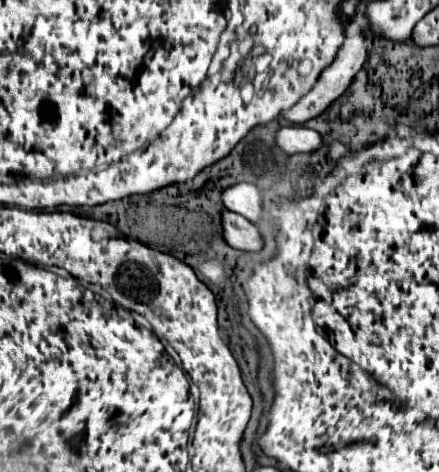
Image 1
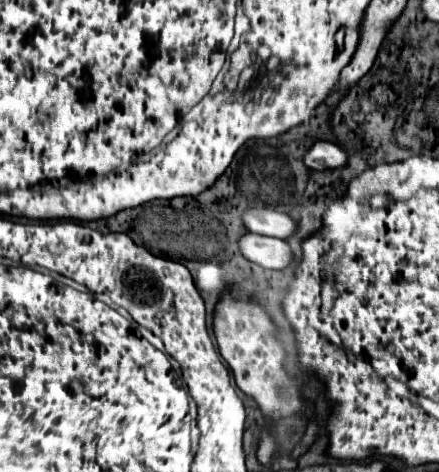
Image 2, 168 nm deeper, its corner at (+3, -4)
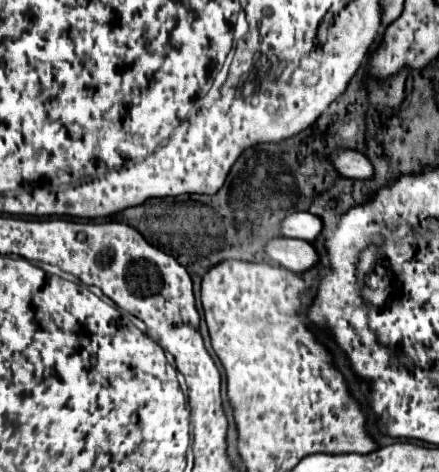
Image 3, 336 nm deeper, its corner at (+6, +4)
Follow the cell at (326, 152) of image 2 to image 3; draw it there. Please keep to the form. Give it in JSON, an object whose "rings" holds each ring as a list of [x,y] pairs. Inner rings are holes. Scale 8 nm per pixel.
{"rings":[[[338,150],[332,154],[334,158],[332,164],[334,168],[346,176],[346,178],[354,178],[354,180],[368,180],[374,176],[374,166],[370,164],[370,160],[354,150]]]}

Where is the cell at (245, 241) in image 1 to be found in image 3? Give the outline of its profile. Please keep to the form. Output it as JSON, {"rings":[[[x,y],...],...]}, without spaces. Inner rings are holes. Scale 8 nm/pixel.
{"rings":[[[276,238],[270,240],[266,246],[268,256],[278,262],[280,266],[288,268],[294,274],[304,274],[318,264],[318,254],[314,246],[306,240],[296,238]]]}

